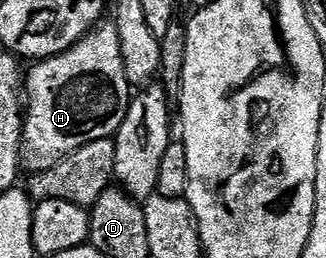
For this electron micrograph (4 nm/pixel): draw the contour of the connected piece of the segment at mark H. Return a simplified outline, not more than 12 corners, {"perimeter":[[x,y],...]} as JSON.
{"perimeter":[[116,21],[23,78],[21,164],[116,135],[131,97]]}

